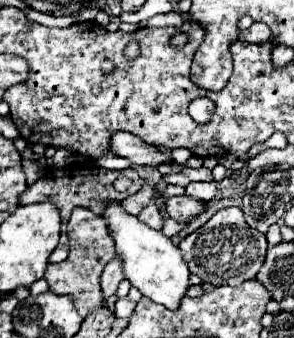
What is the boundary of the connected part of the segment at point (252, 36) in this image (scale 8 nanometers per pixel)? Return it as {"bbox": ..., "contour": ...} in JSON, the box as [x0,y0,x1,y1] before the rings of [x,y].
{"bbox":[239,24,271,44],"contour":[[[253,24],[249,30],[243,30],[239,40],[249,42],[249,44],[263,44],[267,40],[271,40],[271,30],[265,24]]]}

